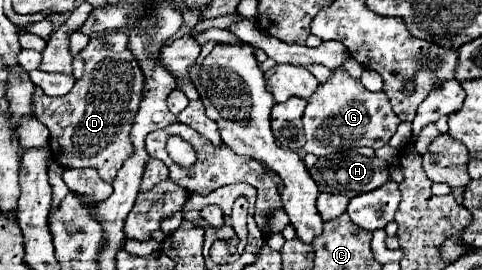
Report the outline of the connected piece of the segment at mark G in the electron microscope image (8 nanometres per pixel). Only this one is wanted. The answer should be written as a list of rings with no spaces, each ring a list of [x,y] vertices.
[[[337,68],[335,76],[331,76],[325,84],[319,84],[315,94],[309,98],[303,114],[303,126],[307,136],[303,150],[315,156],[327,156],[361,146],[385,146],[399,126],[399,118],[395,118],[389,98],[383,92],[365,90],[363,84],[351,78],[345,68]]]

